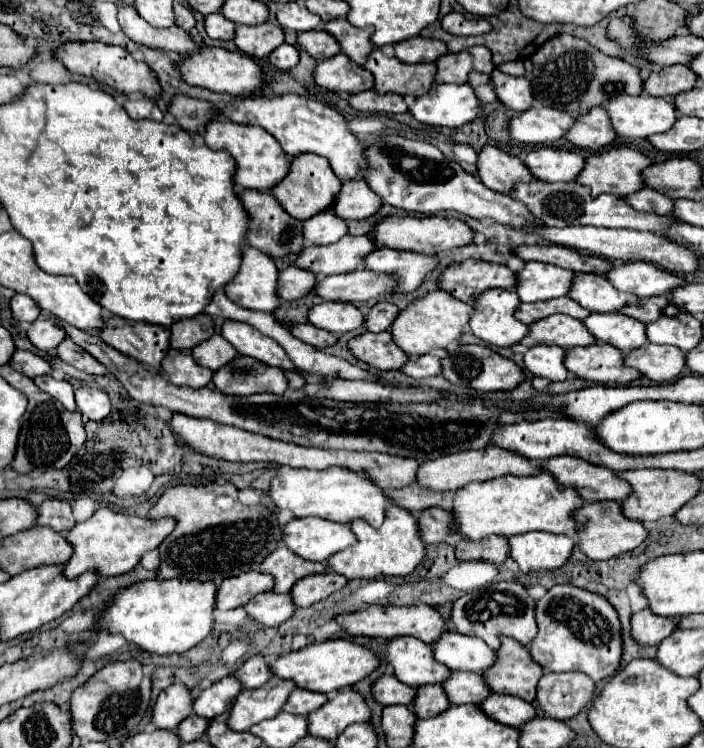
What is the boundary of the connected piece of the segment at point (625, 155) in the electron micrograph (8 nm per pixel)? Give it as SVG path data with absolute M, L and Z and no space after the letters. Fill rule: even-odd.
M619 147L619 149L609 149L605 153L597 153L597 155L589 155L585 169L581 171L581 175L575 179L579 185L585 185L591 189L593 195L601 195L601 193L611 193L615 197L627 197L631 193L637 193L639 189L645 187L643 183L643 169L647 169L649 165L653 165L653 161L649 157L645 157L643 153L629 149L629 147Z

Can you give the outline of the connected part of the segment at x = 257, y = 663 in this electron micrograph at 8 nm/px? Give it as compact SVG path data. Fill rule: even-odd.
M253 655L243 665L239 665L233 675L239 679L243 689L255 689L271 679L271 669L261 655Z

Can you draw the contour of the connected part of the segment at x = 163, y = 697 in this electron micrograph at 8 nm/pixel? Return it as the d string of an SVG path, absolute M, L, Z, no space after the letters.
M171 685L155 701L155 707L151 711L151 723L157 729L173 731L177 725L191 713L191 691L185 685Z

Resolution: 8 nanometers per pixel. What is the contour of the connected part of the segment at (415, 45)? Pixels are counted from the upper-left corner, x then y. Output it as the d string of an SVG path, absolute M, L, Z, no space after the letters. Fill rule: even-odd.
M413 37L393 45L395 57L405 63L433 63L437 57L447 53L447 47L439 39Z

